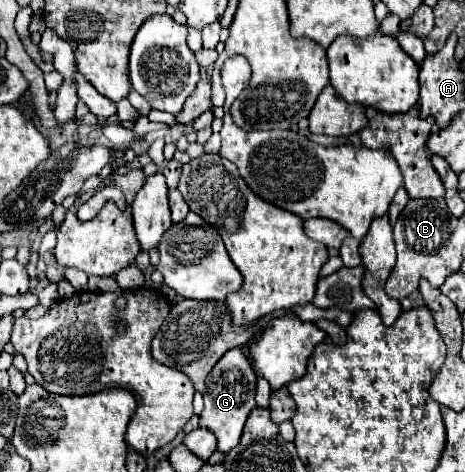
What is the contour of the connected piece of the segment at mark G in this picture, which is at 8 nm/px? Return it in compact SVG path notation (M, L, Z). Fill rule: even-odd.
M235 347L231 351L227 351L217 365L211 369L211 373L207 375L207 391L205 391L205 409L199 417L201 427L209 429L215 433L219 445L217 449L227 453L229 449L233 449L239 439L241 439L241 431L245 425L247 415L255 409L255 391L257 391L257 375L251 367L251 361L243 355L241 347Z

